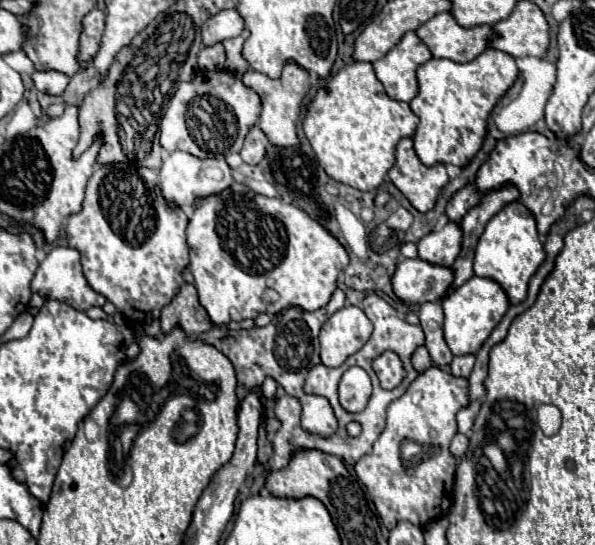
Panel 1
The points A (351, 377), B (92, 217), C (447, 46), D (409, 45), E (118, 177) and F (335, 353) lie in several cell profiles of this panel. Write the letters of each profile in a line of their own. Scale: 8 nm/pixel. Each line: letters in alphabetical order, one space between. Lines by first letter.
A
B E
C
D
F

